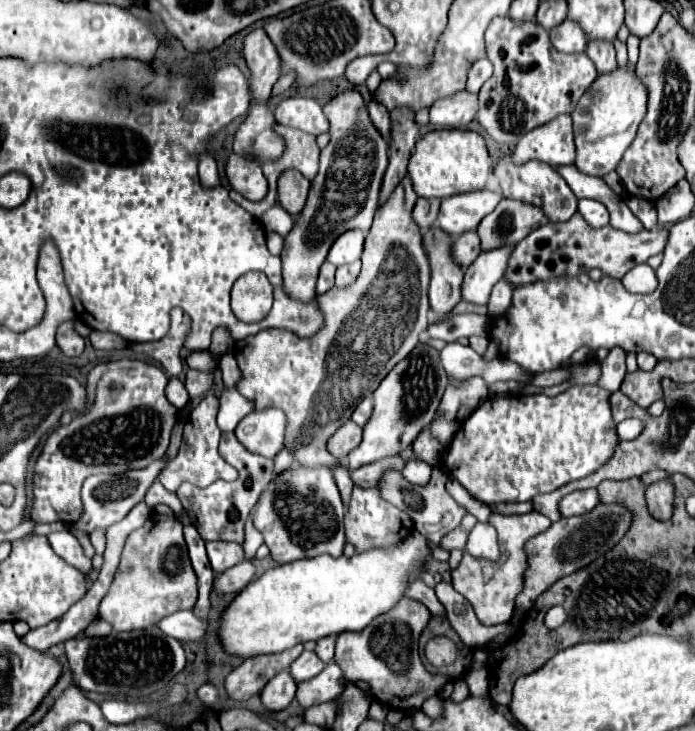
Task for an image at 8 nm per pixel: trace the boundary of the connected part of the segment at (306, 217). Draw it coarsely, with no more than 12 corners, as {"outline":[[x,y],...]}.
{"outline":[[357,90],[285,236],[283,290],[311,302],[341,232],[371,228],[387,142]]}

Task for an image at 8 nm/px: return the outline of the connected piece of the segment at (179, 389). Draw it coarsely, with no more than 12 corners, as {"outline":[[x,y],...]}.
{"outline":[[171,378],[165,394],[175,408],[189,402],[187,390],[179,378]]}

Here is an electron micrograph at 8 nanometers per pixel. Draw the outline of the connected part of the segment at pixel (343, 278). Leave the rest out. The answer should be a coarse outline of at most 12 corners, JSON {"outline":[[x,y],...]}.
{"outline":[[361,262],[337,268],[335,286],[347,288],[357,280]]}

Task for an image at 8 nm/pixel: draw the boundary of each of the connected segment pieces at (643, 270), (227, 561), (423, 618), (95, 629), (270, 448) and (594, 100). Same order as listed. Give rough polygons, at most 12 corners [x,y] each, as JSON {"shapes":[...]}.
{"shapes":[[[639,264],[621,278],[627,292],[657,288],[653,268]],[[207,542],[207,556],[217,574],[243,560],[233,542]],[[411,598],[337,636],[335,662],[371,694],[421,708],[449,682],[427,672],[429,610]],[[99,618],[83,632],[87,638],[101,638],[111,632],[107,622]],[[285,412],[245,416],[235,436],[247,450],[275,458],[283,448]],[[633,70],[599,76],[571,114],[575,166],[603,178],[647,106]]]}

